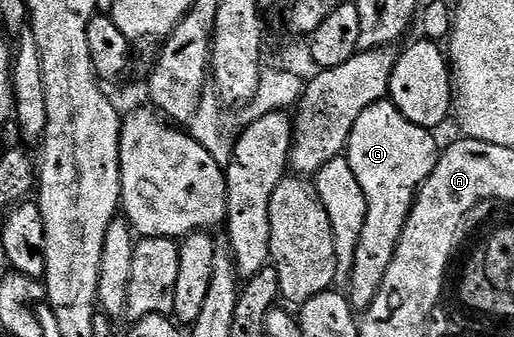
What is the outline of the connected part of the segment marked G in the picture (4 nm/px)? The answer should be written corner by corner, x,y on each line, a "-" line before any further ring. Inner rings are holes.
390,100
367,107
354,123
345,155
349,166
353,166
353,174
357,174
357,183
367,203
349,281
349,299
356,313
366,312
373,302
405,230
411,205
420,186
433,174
440,153
434,136
430,129
409,122

